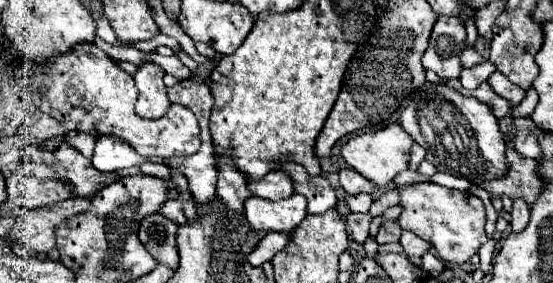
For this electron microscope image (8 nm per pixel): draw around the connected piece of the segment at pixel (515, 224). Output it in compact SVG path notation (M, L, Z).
M515 199L513 203L513 211L511 211L511 231L519 233L527 227L529 223L529 207L523 199Z

